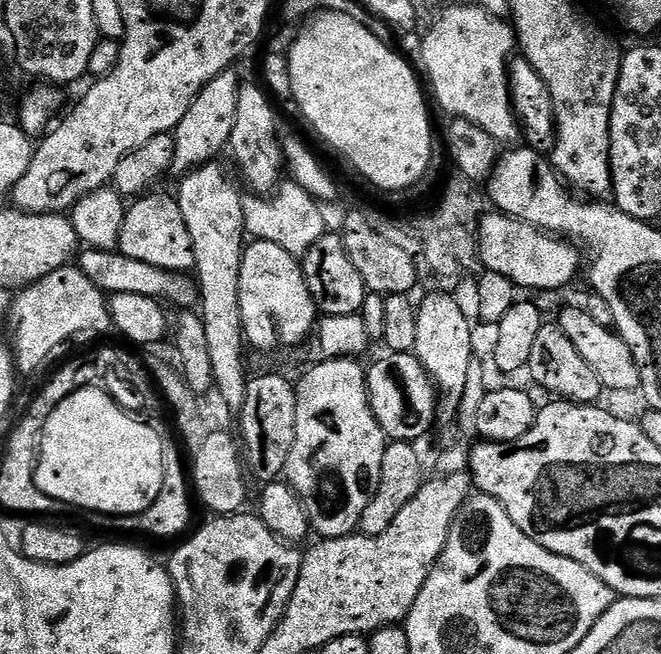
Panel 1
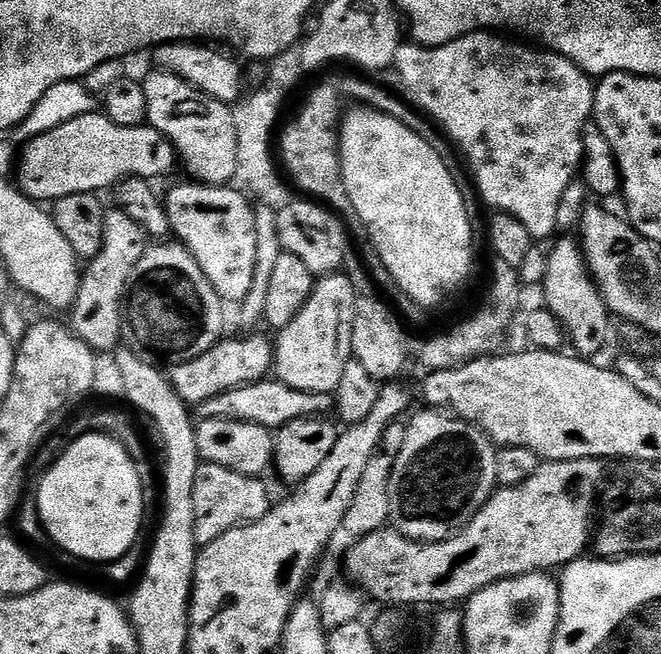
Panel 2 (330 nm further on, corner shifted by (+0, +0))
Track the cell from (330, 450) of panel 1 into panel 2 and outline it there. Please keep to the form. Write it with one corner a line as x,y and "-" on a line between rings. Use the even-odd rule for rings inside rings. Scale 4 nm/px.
343,274
319,277
316,289
298,318
279,329
274,340
274,376
294,390
335,393
348,360
353,359
351,330
358,297
350,278

